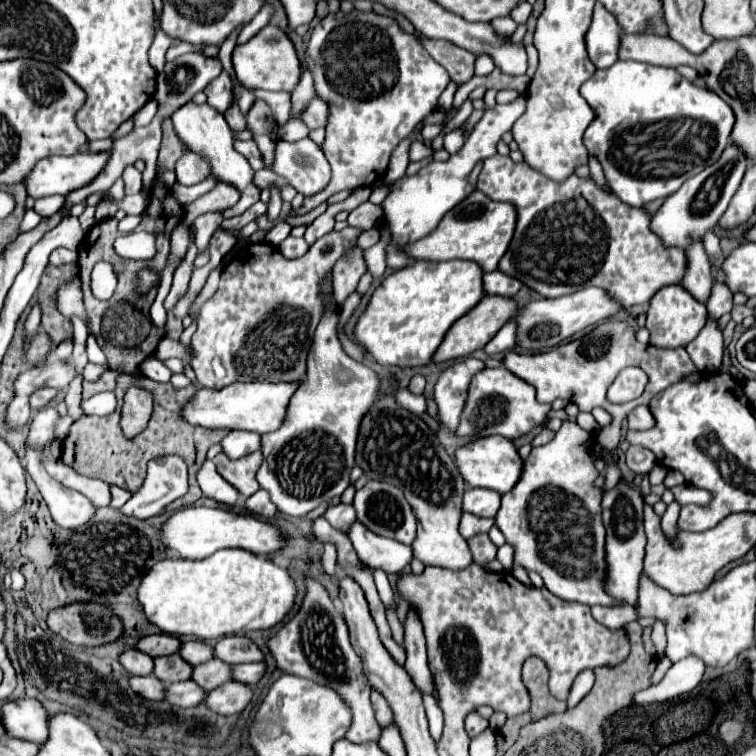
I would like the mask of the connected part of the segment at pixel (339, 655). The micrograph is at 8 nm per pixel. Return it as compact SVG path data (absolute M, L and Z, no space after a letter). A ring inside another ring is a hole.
M307 580L307 594L305 594L301 610L297 612L297 616L291 622L287 622L269 640L269 650L275 656L277 666L283 672L309 678L323 686L331 686L333 690L337 690L343 696L343 700L351 706L351 712L353 712L353 724L351 724L349 732L345 734L347 740L361 744L361 742L379 738L381 728L373 716L373 708L371 708L371 700L369 700L371 686L363 674L361 658L355 654L355 650L349 642L347 624L345 624L343 616L337 612L327 590L319 582Z

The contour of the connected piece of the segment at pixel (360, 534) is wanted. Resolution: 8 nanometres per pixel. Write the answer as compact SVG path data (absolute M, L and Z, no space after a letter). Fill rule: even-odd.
M359 520L351 524L351 530L347 534L359 554L359 560L369 564L371 568L383 568L387 574L401 574L413 558L411 546L377 536L375 532L367 530L367 526L363 526Z

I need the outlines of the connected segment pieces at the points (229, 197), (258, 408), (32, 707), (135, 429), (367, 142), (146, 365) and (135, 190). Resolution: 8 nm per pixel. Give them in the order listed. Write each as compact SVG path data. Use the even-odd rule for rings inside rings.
M217 184L211 192L199 196L195 202L191 202L189 206L185 206L183 212L183 222L185 224L193 224L193 220L205 212L217 212L221 208L229 208L239 200L239 192L235 192L233 186L227 184Z
M235 382L221 390L199 388L195 398L183 408L183 418L189 424L203 428L227 428L227 430L251 430L257 434L267 434L283 424L287 416L287 402L291 394L301 386L301 382Z
M35 698L11 700L1 706L3 724L7 734L23 740L43 744L47 740L47 718L51 716L47 708Z
M132 386L124 396L120 426L127 438L141 433L153 412L153 394L145 388Z
M353 10L349 14L337 12L337 14L327 14L311 32L311 38L307 42L307 52L305 52L305 62L307 68L313 72L315 78L315 92L329 104L329 124L327 124L327 136L323 144L323 152L331 164L331 182L315 194L315 198L305 198L303 206L297 210L291 210L287 216L281 216L277 220L269 220L267 214L257 218L257 230L269 232L275 224L281 220L285 222L287 218L293 216L305 216L311 210L315 210L319 204L323 204L331 194L337 194L341 190L355 190L361 186L371 186L377 180L385 176L391 152L397 148L397 144L407 138L413 128L433 112L437 106L437 98L449 84L449 74L447 70L431 58L431 54L423 48L423 44L413 38L413 34L407 34L399 22L391 16L377 14L375 10L361 12Z
M147 358L145 362L141 362L139 372L155 382L169 382L169 378L173 376L173 372L159 358Z
M127 166L127 170L123 172L123 182L127 194L139 194L143 188L143 176L135 166Z

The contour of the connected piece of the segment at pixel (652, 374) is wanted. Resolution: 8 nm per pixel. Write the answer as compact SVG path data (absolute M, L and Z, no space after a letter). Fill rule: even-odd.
M607 320L599 326L595 326L587 336L583 336L579 340L573 340L573 342L567 342L567 344L561 344L561 346L555 346L551 352L541 352L541 354L509 352L503 358L503 366L511 374L515 374L517 378L531 384L537 390L537 400L539 402L549 402L551 404L553 400L561 398L565 402L575 402L579 406L579 410L585 410L585 412L591 412L597 406L605 408L613 416L613 422L597 434L597 442L603 448L609 448L613 452L613 456L617 458L615 448L619 446L619 438L621 438L621 420L627 418L627 414L635 406L649 404L655 394L663 392L671 384L679 382L687 374L695 372L695 364L691 362L685 348L657 350L653 346L641 346L633 338L633 334L635 334L635 330L627 322ZM627 366L637 366L643 372L647 372L649 384L637 400L627 402L627 404L613 404L613 402L607 400L607 388L613 384L617 374Z

